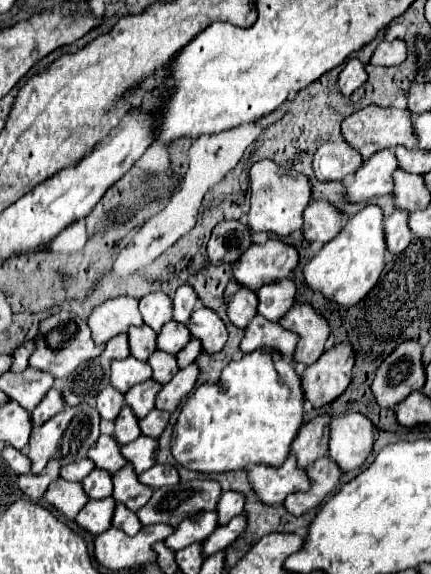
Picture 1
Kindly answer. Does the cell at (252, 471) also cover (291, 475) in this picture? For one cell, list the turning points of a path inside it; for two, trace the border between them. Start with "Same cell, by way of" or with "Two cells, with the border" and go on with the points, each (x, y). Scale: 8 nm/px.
Same cell, by way of (286, 481)

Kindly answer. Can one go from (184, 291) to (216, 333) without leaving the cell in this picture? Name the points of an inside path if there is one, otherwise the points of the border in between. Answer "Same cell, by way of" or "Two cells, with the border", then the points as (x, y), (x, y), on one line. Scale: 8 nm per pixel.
Two cells, with the border (186, 325), (189, 323), (189, 318), (191, 317), (191, 314), (197, 309), (197, 306), (199, 305)

